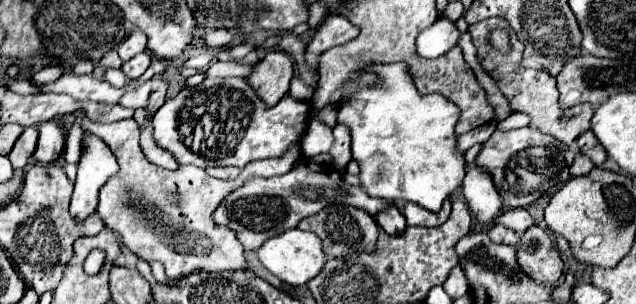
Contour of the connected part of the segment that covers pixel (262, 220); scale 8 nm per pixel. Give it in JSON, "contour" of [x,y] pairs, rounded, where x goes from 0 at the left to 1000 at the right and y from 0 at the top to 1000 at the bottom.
{"contour":[[[467,543],[442,582],[401,582],[385,595],[376,622],[354,648],[351,674],[344,674],[344,688],[335,701],[335,727],[366,753],[373,766],[373,786],[382,799],[385,826],[404,826],[420,786],[451,753],[464,753],[476,714],[495,707],[508,681],[527,668],[571,688],[580,707],[593,707],[602,688],[608,688],[608,661],[580,648],[577,628],[571,628],[568,615],[542,602],[524,543]]]}

